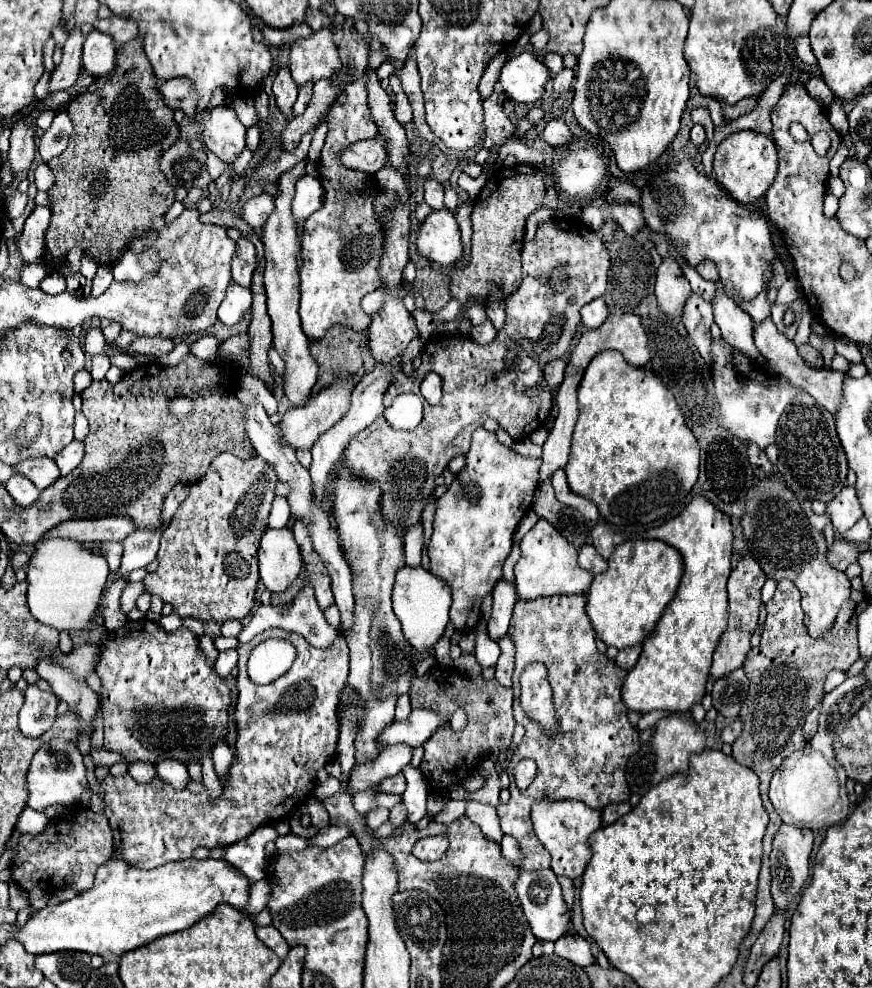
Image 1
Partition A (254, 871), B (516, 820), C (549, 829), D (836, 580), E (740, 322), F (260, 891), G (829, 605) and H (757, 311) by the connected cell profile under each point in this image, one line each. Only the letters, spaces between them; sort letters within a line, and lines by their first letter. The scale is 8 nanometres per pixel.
A
B
C
D G
E
F
H

